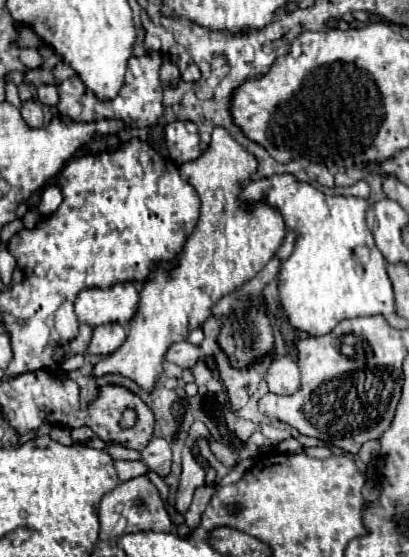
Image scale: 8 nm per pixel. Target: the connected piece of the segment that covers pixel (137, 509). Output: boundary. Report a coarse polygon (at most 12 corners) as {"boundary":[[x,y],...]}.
{"boundary":[[148,476],[116,486],[102,510],[120,510],[124,532],[172,530]]}

